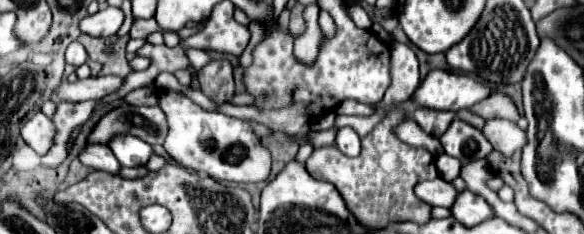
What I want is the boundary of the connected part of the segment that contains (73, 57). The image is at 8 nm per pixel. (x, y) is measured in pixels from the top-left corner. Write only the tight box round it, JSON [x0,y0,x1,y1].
[65,42,87,68]

